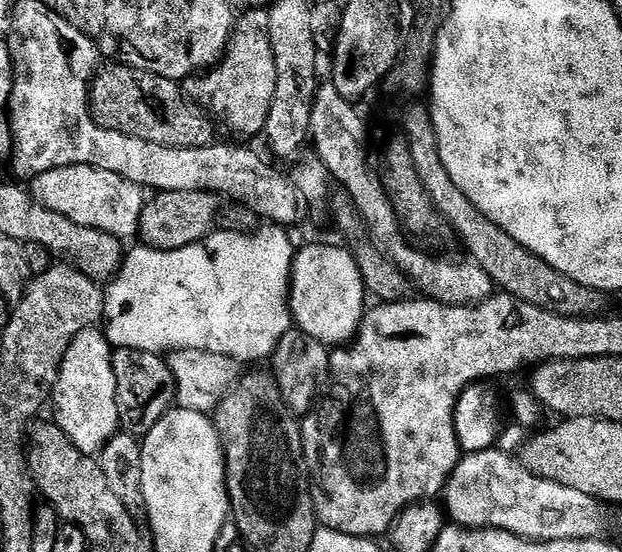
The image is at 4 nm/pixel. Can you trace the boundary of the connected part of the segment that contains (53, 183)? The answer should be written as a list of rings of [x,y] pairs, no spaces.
[[[56,165],[54,169],[47,170],[44,174],[42,171],[30,183],[30,193],[38,205],[73,220],[79,226],[112,234],[120,240],[127,240],[130,234],[134,235],[138,231],[145,205],[145,194],[140,187],[113,172],[91,166]]]

